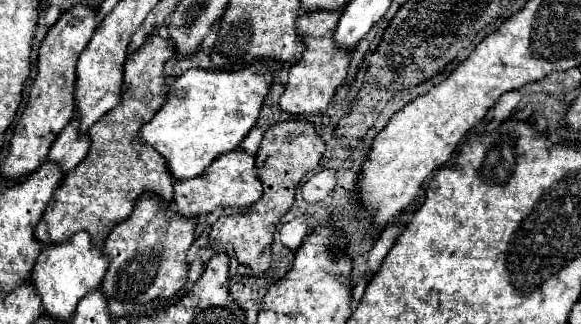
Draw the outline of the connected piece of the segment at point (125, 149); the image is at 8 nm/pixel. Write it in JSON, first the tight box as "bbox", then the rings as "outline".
{"bbox":[35,28,175,244],"outline":[[[155,28],[151,30],[147,42],[127,58],[123,100],[103,118],[99,118],[95,126],[91,126],[91,148],[85,160],[75,170],[69,170],[65,174],[65,180],[55,190],[41,222],[35,228],[35,236],[41,242],[65,242],[65,238],[71,238],[79,230],[91,232],[95,244],[105,242],[113,226],[133,212],[139,194],[143,194],[145,190],[153,190],[165,202],[171,202],[175,180],[167,172],[165,158],[153,146],[139,142],[139,130],[157,114],[157,110],[167,100],[167,88],[171,86],[171,80],[167,76],[167,62],[173,56],[175,46],[167,36],[163,36],[161,28]]]}

